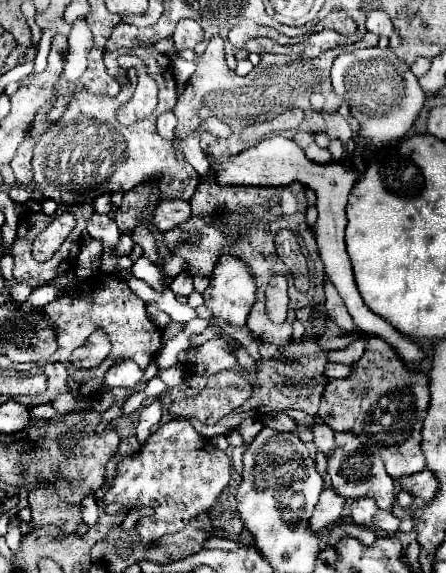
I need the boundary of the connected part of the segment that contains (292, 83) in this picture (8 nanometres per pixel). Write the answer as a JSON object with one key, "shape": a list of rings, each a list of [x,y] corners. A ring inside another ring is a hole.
{"shape":[[[213,36],[213,38],[209,40],[205,52],[195,56],[195,66],[197,66],[197,70],[193,72],[193,76],[191,76],[189,82],[185,84],[183,96],[179,96],[179,100],[177,100],[175,108],[173,108],[173,112],[175,112],[177,120],[179,120],[175,134],[177,134],[177,136],[187,136],[187,134],[195,132],[207,118],[219,118],[219,120],[223,120],[225,124],[231,126],[231,130],[233,130],[231,140],[233,140],[233,138],[239,140],[239,134],[243,132],[243,126],[245,126],[245,124],[257,124],[257,122],[273,120],[277,114],[281,114],[281,112],[285,112],[285,110],[301,108],[307,116],[311,116],[313,112],[311,112],[311,106],[309,106],[309,96],[311,96],[313,92],[325,94],[327,112],[337,112],[337,108],[339,108],[339,104],[341,104],[343,100],[339,100],[339,96],[333,92],[333,88],[331,88],[331,78],[329,78],[329,82],[325,82],[323,78],[325,78],[325,74],[329,74],[335,56],[345,54],[345,52],[347,52],[347,50],[341,50],[341,46],[339,46],[339,48],[333,48],[333,50],[323,52],[323,54],[317,56],[317,58],[305,58],[305,56],[295,56],[295,54],[291,54],[291,56],[283,56],[283,54],[261,54],[259,66],[255,66],[247,76],[237,76],[237,74],[227,66],[227,62],[225,62],[225,42],[223,42],[223,38],[221,38],[221,36]]]}

